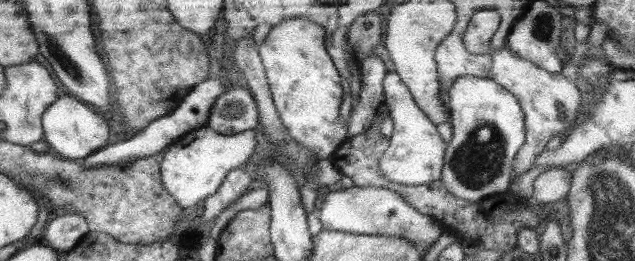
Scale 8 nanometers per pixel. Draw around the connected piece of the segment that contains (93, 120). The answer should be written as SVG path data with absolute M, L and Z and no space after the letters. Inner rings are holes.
M57 97L57 101L47 107L47 110L42 115L42 129L43 129L43 142L49 143L59 157L65 157L65 159L74 161L83 161L83 157L95 153L97 150L107 146L109 141L110 127L107 120L107 116L102 115L93 107L77 100L75 97Z

